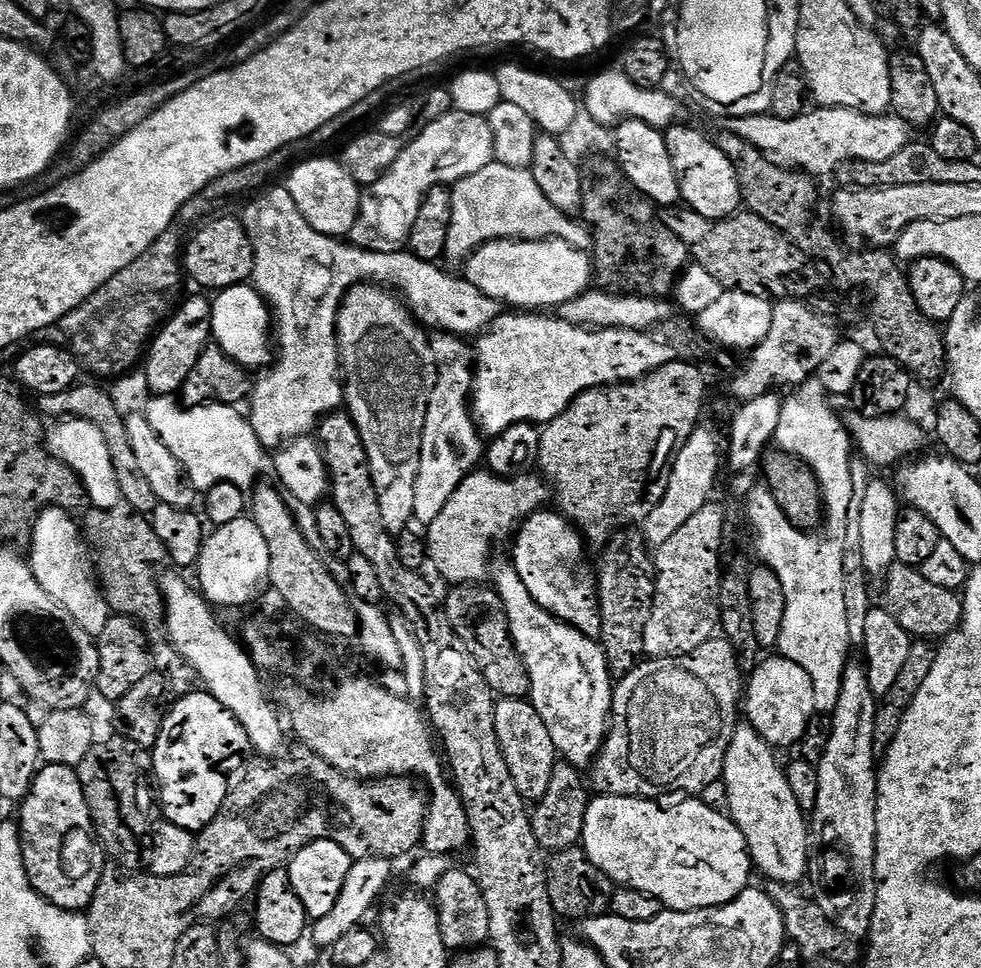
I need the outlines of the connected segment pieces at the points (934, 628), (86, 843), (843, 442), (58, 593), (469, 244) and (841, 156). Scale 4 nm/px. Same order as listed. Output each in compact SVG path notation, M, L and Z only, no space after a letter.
M897 563L886 573L888 580L888 597L882 600L882 606L913 638L943 638L948 636L964 620L964 601L950 590L942 590L942 586L934 586L919 570L908 565Z
M44 764L21 803L23 862L32 888L63 911L82 912L92 904L108 862L95 815L89 808L76 768Z
M813 378L799 385L792 397L784 400L782 418L778 422L775 445L779 451L788 453L808 465L815 472L820 483L820 493L824 496L826 507L826 528L837 538L847 534L848 511L851 508L851 498L854 495L854 482L851 481L851 464L854 459L854 441L843 419L836 417L831 408L830 397L824 391L822 382Z
M45 508L44 513L36 519L36 528L30 541L32 572L53 598L66 606L74 618L78 618L82 630L99 637L100 631L108 624L110 607L98 583L93 557L86 551L81 525L71 519L75 520L63 508Z
M493 162L478 170L478 174L456 181L451 192L452 225L447 255L461 262L491 240L565 240L575 248L593 247L594 236L589 225L579 224L579 219L558 210L528 168Z
M823 106L813 107L803 114L792 114L785 118L780 114L772 116L760 116L761 114L744 114L730 124L731 131L752 144L760 152L767 154L777 164L783 164L785 168L794 168L808 173L813 178L828 176L835 168L848 164L851 160L865 160L865 165L871 166L881 164L894 154L898 154L908 143L910 143L910 125L907 121L896 114L869 114L866 112L855 112L853 108L826 108Z

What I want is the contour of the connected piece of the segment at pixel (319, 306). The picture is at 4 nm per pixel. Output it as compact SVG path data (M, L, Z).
M287 187L271 188L267 189L269 192L265 196L258 197L242 215L242 223L256 251L256 265L252 271L254 287L270 305L274 313L274 332L275 335L276 332L280 335L280 356L278 352L274 363L267 369L268 377L255 381L250 397L250 423L256 439L260 441L261 449L279 450L302 436L312 436L324 417L345 407L346 380L342 375L336 323L344 296L356 284L371 282L403 294L425 329L440 328L436 330L461 338L479 337L502 315L499 300L478 290L478 286L471 284L467 278L460 277L459 280L458 277L443 272L439 263L418 258L410 250L375 252L369 248L359 248L357 244L314 230L314 226L306 222L298 202L294 202Z

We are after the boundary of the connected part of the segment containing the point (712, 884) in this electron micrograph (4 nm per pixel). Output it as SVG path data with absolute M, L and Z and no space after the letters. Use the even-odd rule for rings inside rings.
M596 794L588 801L582 847L585 854L620 886L637 888L646 894L654 894L664 904L665 909L674 912L698 910L699 908L720 908L728 904L744 889L754 873L752 855L748 853L748 843L738 830L731 816L723 811L715 812L700 798L684 798L673 808L663 808L652 798L638 796L606 796Z

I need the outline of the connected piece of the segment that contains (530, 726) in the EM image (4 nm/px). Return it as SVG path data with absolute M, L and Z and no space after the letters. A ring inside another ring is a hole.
M521 697L499 699L495 710L495 732L502 746L503 756L510 768L511 777L521 797L528 802L538 802L549 790L550 778L558 753L546 722L531 701Z

